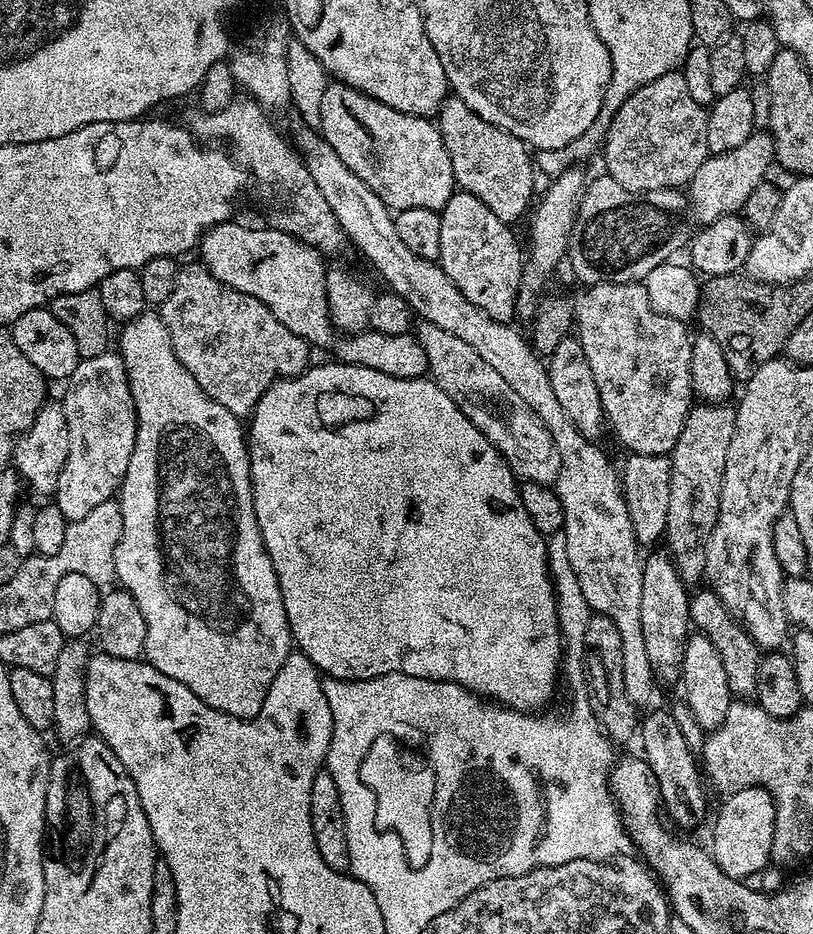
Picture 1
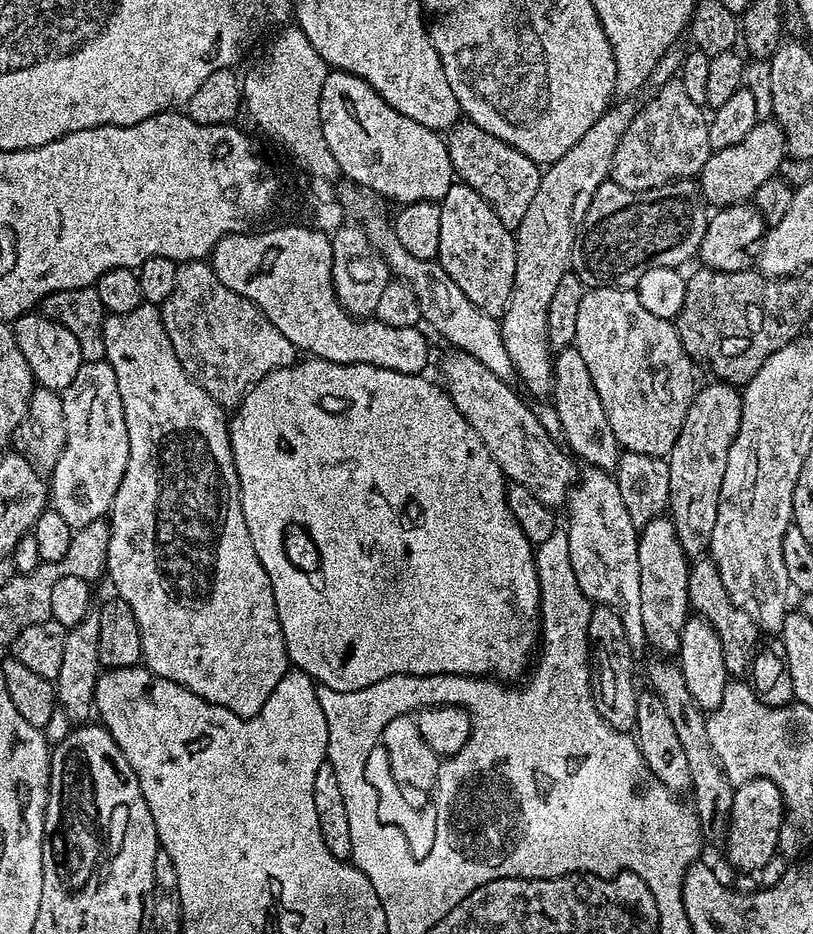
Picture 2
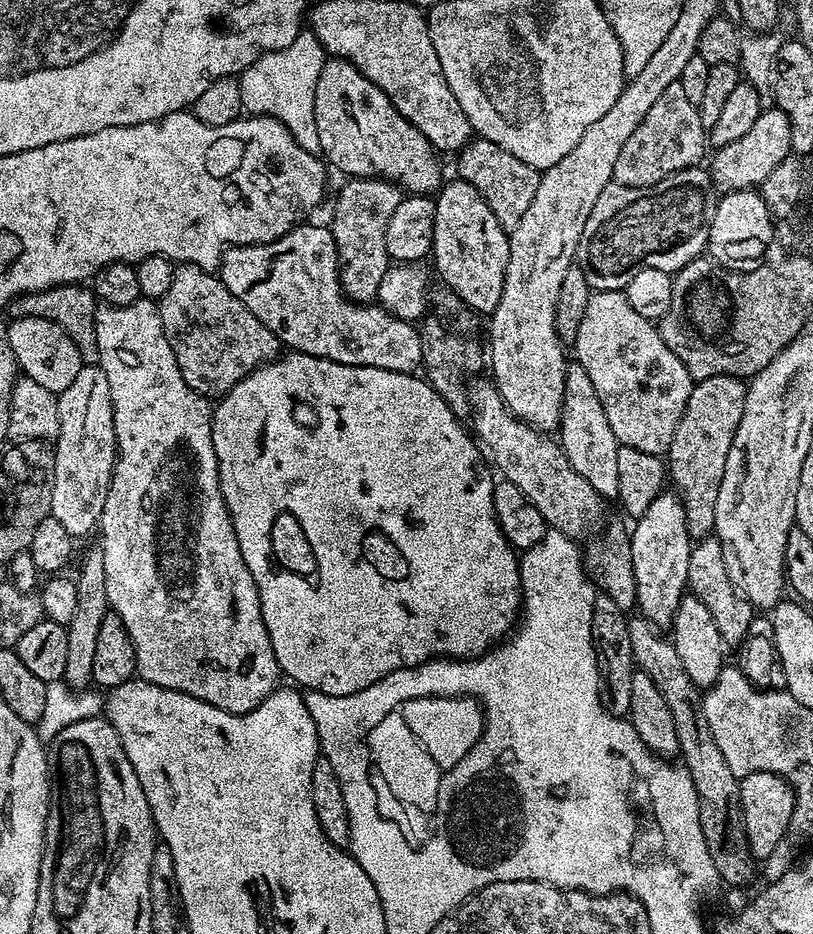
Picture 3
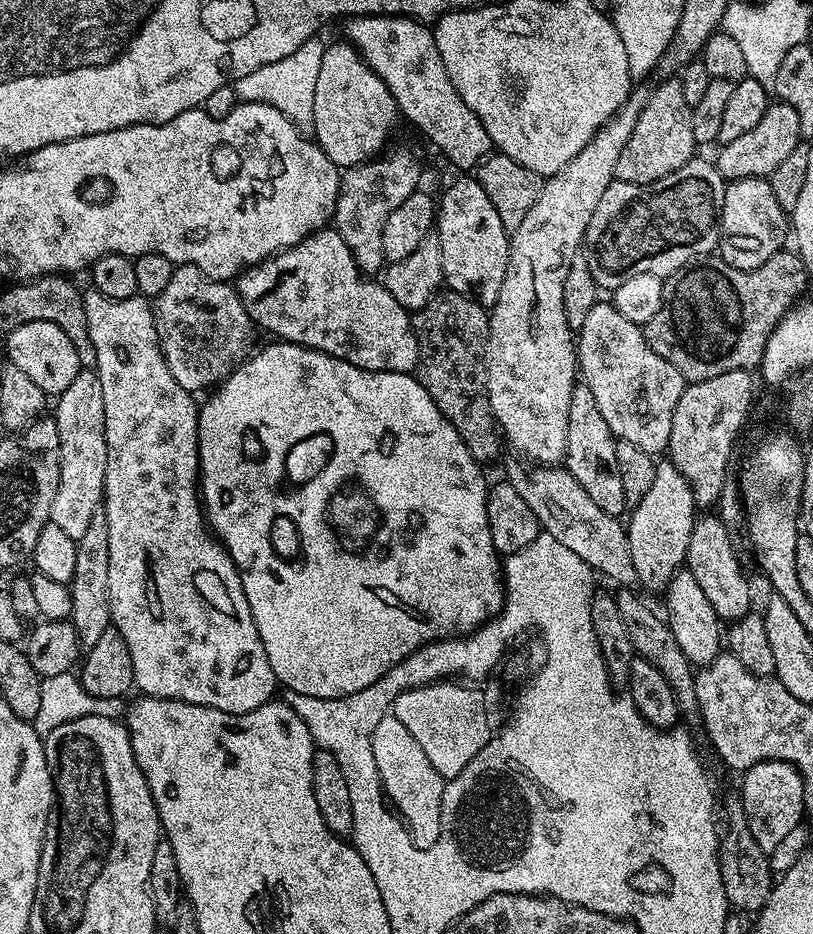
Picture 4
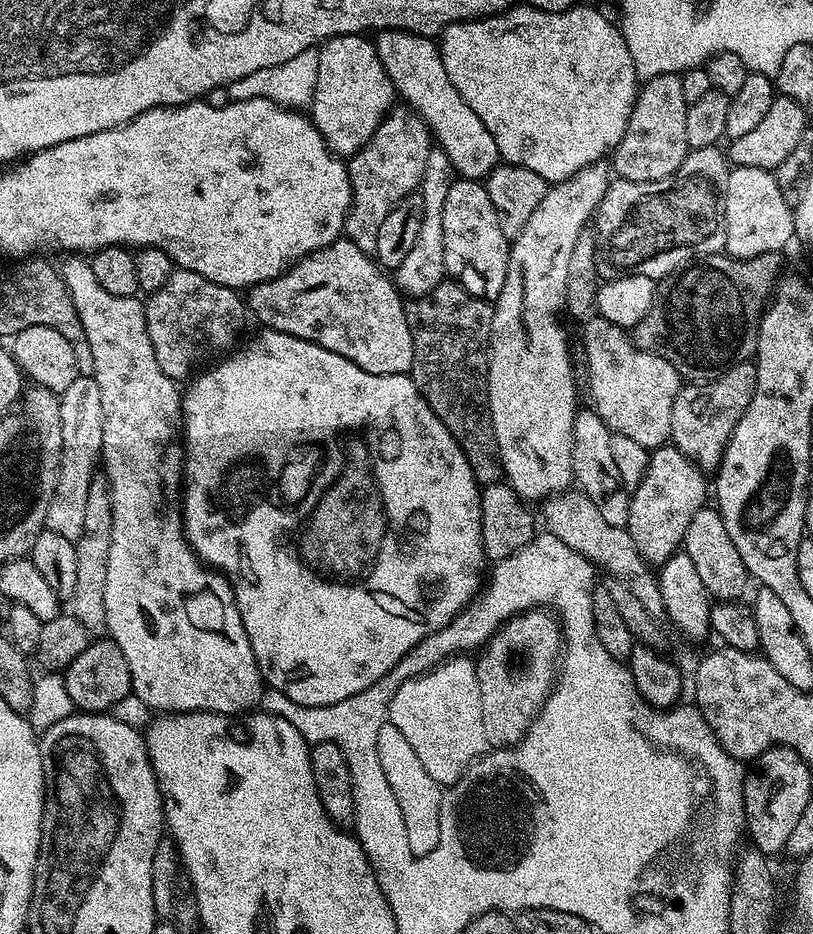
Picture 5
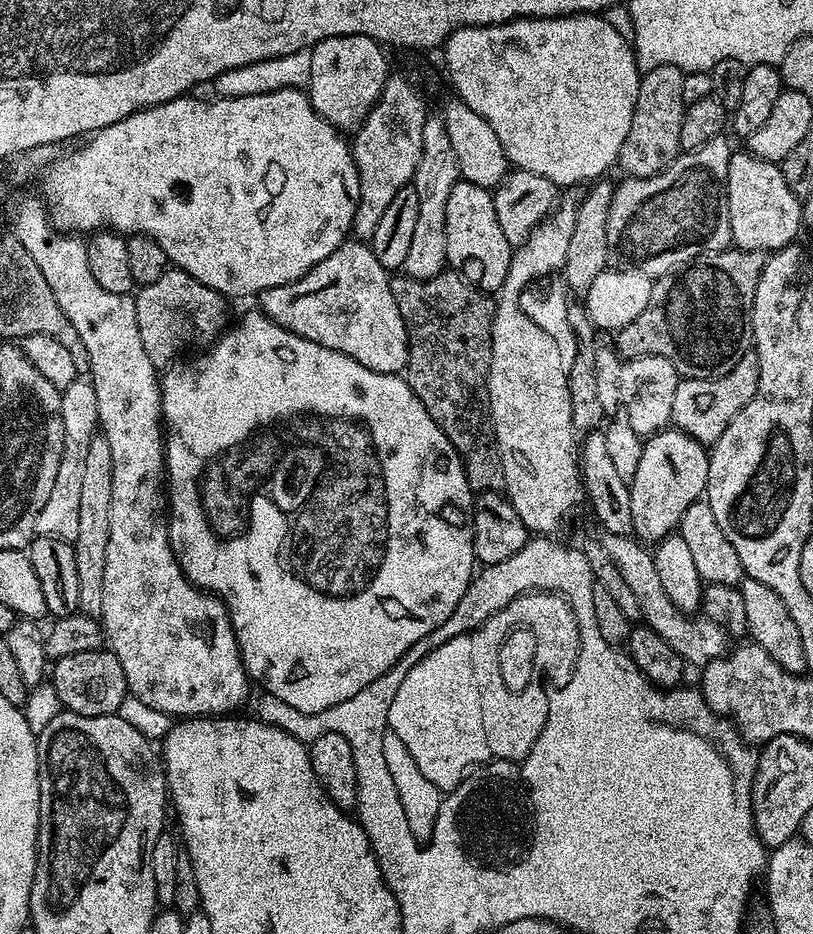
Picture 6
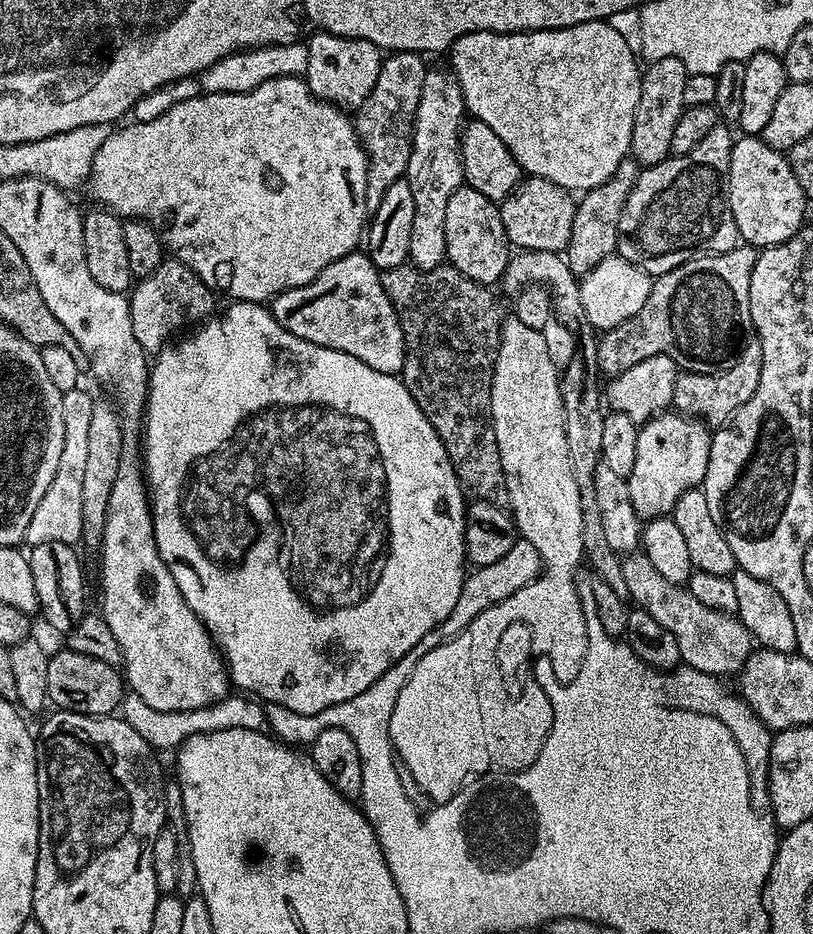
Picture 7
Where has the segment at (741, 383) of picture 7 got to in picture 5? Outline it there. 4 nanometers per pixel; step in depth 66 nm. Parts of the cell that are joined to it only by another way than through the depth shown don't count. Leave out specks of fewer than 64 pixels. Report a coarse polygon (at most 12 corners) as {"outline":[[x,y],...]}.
{"outline":[[755,363],[685,383],[671,443],[715,473],[754,398]]}

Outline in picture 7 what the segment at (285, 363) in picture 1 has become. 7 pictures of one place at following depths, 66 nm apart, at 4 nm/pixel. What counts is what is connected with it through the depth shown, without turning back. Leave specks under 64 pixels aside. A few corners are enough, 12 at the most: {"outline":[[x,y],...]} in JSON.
{"outline":[[166,258],[136,280],[130,326],[146,354],[217,311],[212,289]]}

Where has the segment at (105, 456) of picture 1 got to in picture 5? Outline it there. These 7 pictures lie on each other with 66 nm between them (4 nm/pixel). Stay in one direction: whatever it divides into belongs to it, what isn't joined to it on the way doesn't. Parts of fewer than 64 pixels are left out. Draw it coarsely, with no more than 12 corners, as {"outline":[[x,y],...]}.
{"outline":[[95,376],[59,393],[62,454],[47,531],[82,534],[102,457]]}

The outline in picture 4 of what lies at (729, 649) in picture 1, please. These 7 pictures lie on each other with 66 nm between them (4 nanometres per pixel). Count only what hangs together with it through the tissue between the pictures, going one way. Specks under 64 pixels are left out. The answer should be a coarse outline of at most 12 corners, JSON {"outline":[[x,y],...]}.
{"outline":[[704,514],[684,563],[714,614],[753,611],[729,525]]}

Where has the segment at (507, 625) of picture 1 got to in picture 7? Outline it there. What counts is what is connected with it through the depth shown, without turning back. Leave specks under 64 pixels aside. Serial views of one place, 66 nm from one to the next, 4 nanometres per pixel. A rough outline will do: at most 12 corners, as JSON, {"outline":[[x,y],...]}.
{"outline":[[229,303],[155,353],[156,549],[318,714],[454,610],[399,375]]}

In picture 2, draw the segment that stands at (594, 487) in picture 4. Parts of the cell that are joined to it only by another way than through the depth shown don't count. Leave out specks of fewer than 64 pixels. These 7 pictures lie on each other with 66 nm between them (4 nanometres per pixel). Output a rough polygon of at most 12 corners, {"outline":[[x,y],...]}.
{"outline":[[555,353],[550,402],[562,440],[612,472],[622,449],[586,361]]}

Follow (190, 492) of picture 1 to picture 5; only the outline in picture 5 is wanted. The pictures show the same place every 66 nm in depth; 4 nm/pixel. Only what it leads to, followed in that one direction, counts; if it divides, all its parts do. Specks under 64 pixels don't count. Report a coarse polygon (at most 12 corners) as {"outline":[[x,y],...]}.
{"outline":[[59,265],[102,394],[107,635],[160,714],[255,709],[188,544],[182,392],[139,295]]}

